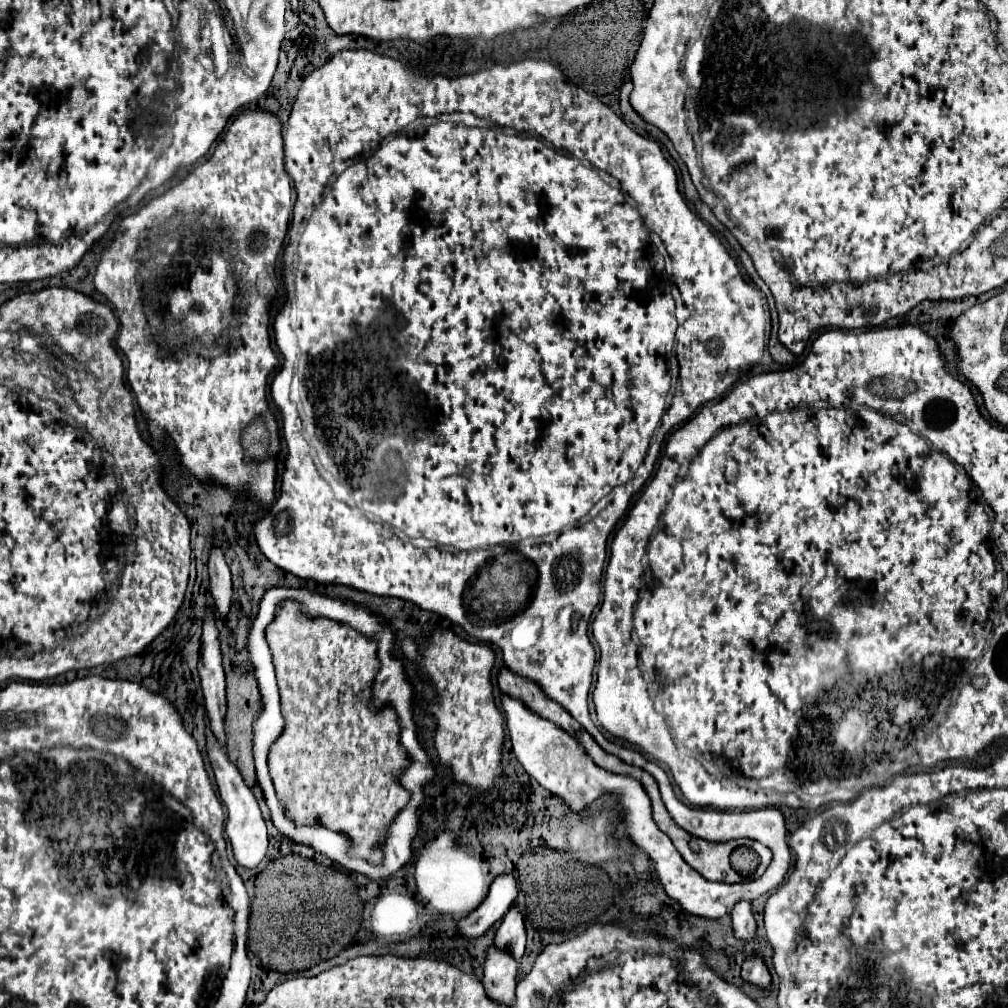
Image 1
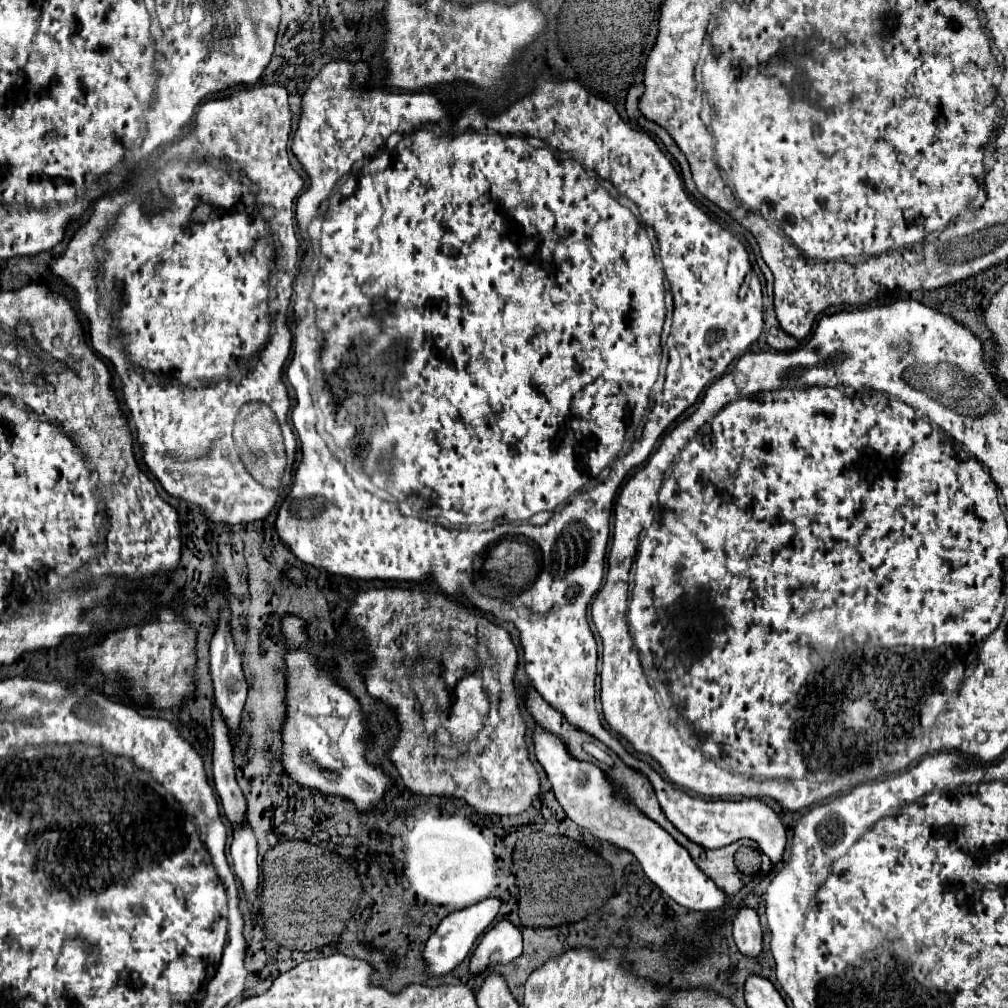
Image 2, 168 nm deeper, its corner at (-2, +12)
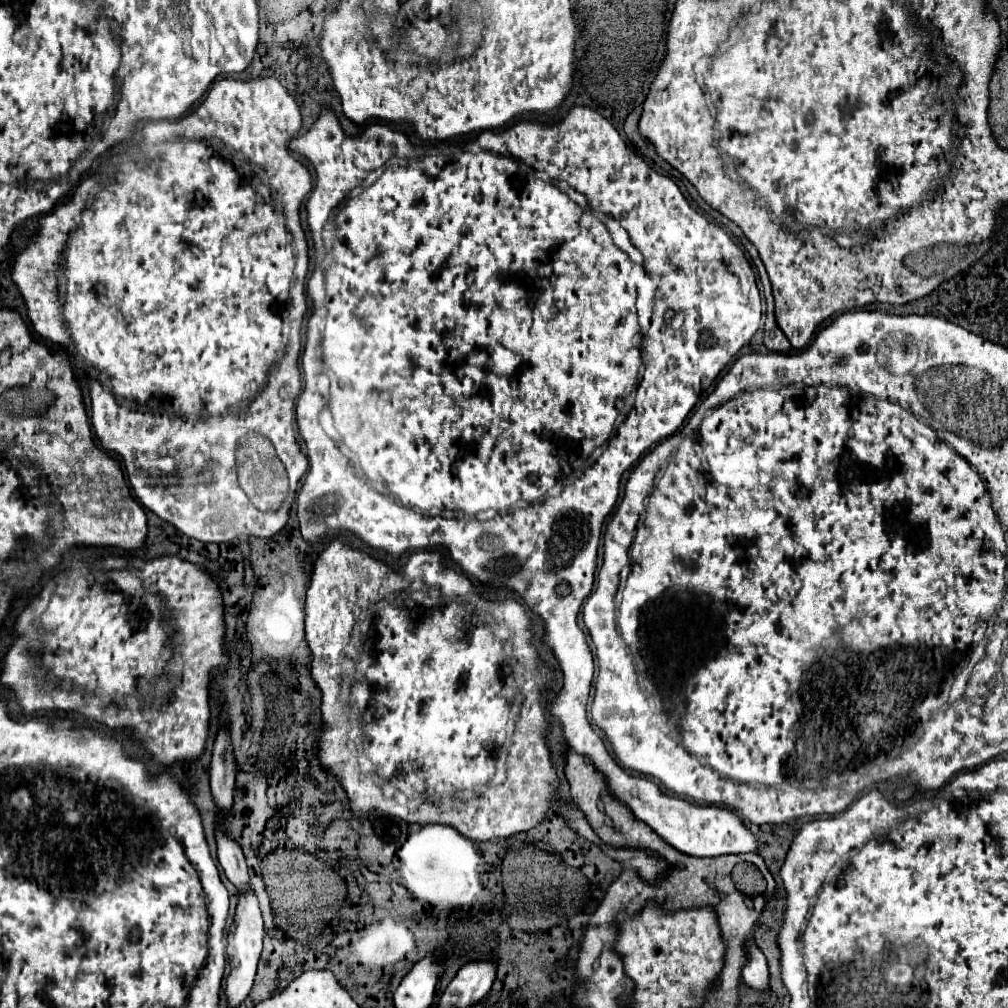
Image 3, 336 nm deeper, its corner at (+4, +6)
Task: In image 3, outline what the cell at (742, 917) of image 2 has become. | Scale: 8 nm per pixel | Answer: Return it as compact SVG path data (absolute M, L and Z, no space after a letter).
M752 947L748 951L750 951L750 961L742 969L742 979L750 989L760 991L760 993L768 993L770 991L770 983L768 983L770 973L768 973L766 957L758 947Z

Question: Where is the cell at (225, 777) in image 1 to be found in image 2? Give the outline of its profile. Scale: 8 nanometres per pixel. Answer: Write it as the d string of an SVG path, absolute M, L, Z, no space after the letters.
M248 819L234 829L234 841L230 847L232 857L232 869L234 875L240 879L242 889L246 897L254 903L254 891L258 885L258 839L254 827L248 823Z

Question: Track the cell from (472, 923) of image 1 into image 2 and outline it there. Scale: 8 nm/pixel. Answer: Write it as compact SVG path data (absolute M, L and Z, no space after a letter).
M492 897L492 899L484 899L476 905L470 905L466 909L460 909L456 913L450 913L426 943L426 949L424 949L422 957L428 963L428 973L436 975L436 977L450 973L470 953L474 941L484 933L484 929L494 921L494 917L498 915L500 905L502 905L502 901L498 897Z

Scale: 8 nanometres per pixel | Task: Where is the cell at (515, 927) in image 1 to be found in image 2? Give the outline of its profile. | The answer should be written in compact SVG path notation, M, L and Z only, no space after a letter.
M504 919L482 937L480 945L472 953L470 971L480 973L492 963L506 965L520 953L522 953L522 933L514 923Z

